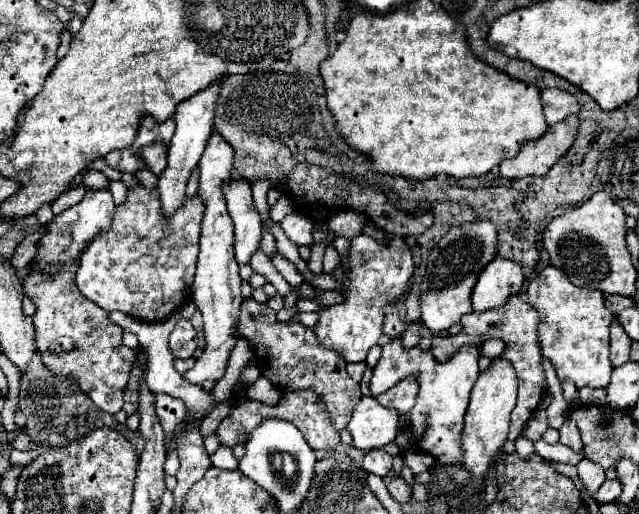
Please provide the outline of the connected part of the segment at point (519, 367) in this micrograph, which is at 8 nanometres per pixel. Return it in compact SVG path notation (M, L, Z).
M513 295L513 297L509 297L509 301L503 307L489 309L483 313L463 315L461 323L463 323L463 331L459 335L433 337L431 351L439 361L445 361L461 345L481 347L481 339L493 339L493 337L501 337L507 341L507 349L505 349L503 357L513 363L513 367L517 371L517 379L519 379L519 397L517 397L517 405L511 413L511 429L509 429L509 439L515 441L521 435L521 431L525 429L529 417L539 409L539 403L541 403L543 393L547 389L545 373L541 367L541 347L539 347L539 335L537 335L537 325L539 325L537 311L527 301L523 301L519 295Z

